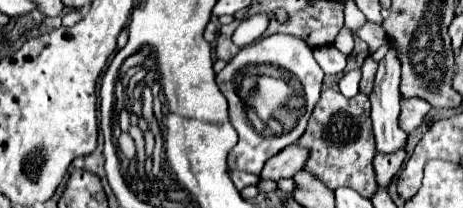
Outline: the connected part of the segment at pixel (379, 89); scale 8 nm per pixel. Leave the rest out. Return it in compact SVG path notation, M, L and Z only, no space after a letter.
M390 45L388 53L380 61L374 89L370 93L376 151L382 155L390 155L406 147L406 133L400 131L398 127L400 113L398 85L400 85L400 61L396 59L394 45Z

